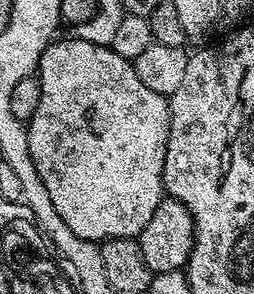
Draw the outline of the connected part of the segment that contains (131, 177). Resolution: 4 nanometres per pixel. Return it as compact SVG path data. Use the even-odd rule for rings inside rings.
M61 39L58 43L57 40L50 42L48 49L41 54L41 59L37 62L36 74L41 80L41 96L39 97L39 109L35 109L35 117L31 117L27 124L29 152L41 184L47 189L49 203L55 205L55 213L65 223L65 227L71 229L71 233L80 237L81 240L104 241L132 239L140 236L147 221L151 221L151 213L155 213L155 209L161 204L165 195L162 169L166 159L170 127L168 98L155 90L148 89L147 85L140 80L132 60L120 57L119 53L113 51L112 46L100 47L99 44L92 43L89 39Z

